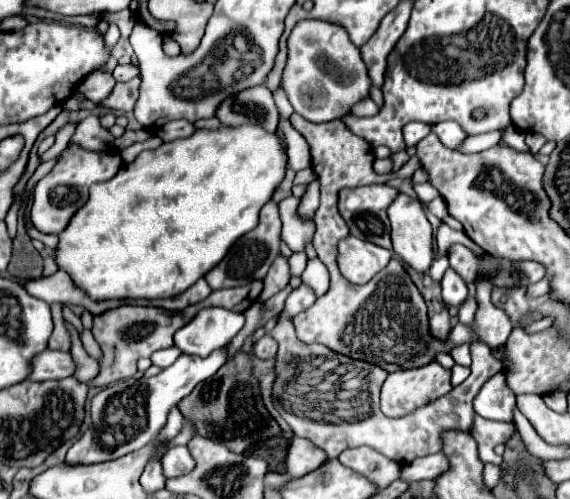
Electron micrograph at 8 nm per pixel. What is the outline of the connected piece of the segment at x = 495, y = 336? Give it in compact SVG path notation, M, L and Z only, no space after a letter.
M476 282L476 296L480 304L476 318L478 318L478 328L480 328L480 318L482 318L482 340L490 348L498 348L510 336L512 324L508 316L504 314L504 310L496 308L490 302L490 292L492 292L492 286L488 282Z

